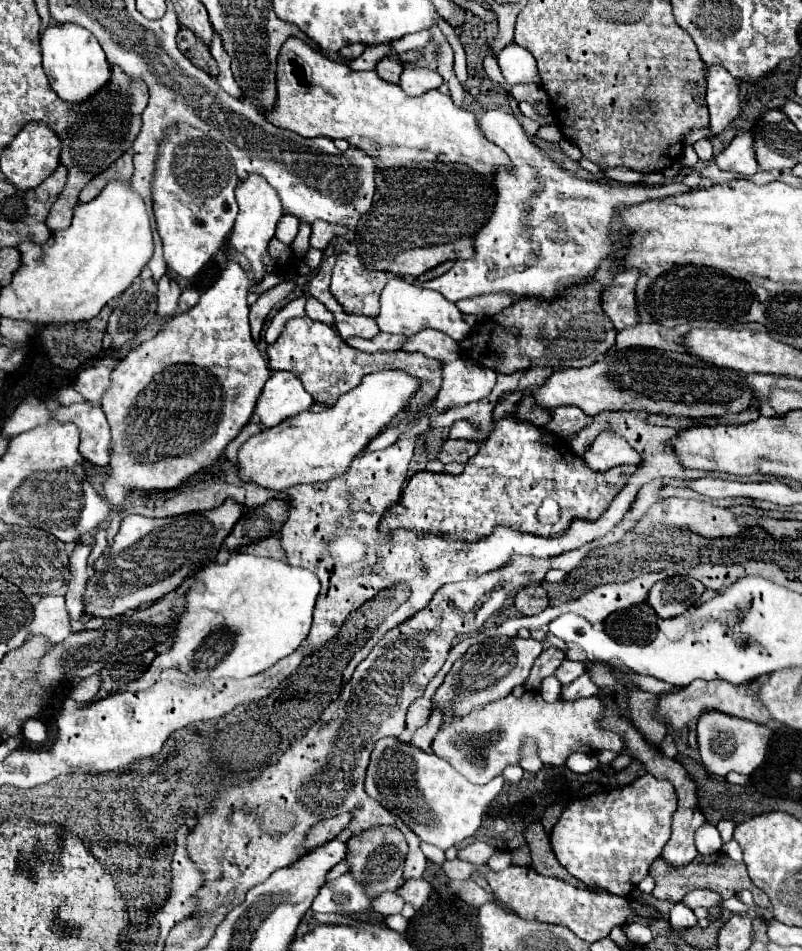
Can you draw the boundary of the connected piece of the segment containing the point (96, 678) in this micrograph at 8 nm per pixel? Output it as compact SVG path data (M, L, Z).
M94 674L94 676L88 676L88 678L80 680L80 682L74 686L70 698L76 700L78 704L82 704L82 702L92 702L92 700L98 698L98 692L100 692L100 674Z

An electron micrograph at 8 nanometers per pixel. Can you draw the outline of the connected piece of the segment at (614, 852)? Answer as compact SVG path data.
M644 774L630 786L612 790L608 794L594 794L570 804L554 826L550 834L550 844L558 862L588 888L600 888L616 896L628 896L648 876L650 864L660 856L664 844L668 842L674 810L676 792L670 780L658 780L652 774Z

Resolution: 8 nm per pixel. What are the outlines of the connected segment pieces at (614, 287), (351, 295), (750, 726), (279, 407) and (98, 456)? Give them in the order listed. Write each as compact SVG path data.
M638 268L620 270L612 284L602 292L602 306L604 312L614 322L616 330L624 330L640 322L638 318L638 302L636 302L636 282L638 282Z
M340 252L332 270L330 292L346 314L374 316L379 312L380 292L386 282L386 272L368 270L358 256Z
M710 712L702 714L702 720L698 720L696 734L698 734L698 750L702 756L702 764L706 766L708 772L716 776L726 776L730 772L748 776L764 762L772 730L750 720L730 718L718 712Z
M274 372L264 384L256 404L256 412L264 426L276 426L314 404L312 396L304 396L302 382L290 372Z
M80 402L58 408L60 422L74 422L80 428L80 452L98 466L110 462L110 426L98 404Z

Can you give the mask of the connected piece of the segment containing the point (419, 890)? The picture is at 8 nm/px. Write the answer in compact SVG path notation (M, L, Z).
M418 878L418 880L406 880L406 884L402 888L398 888L398 894L410 902L414 908L420 908L432 894L432 884L424 878Z

